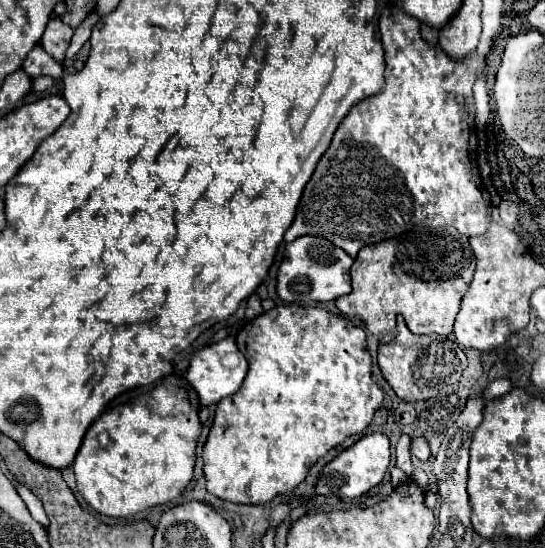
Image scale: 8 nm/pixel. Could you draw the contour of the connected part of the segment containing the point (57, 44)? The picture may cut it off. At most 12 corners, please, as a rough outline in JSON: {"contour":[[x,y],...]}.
{"contour":[[50,19],[42,49],[58,63],[64,61],[72,29]]}

